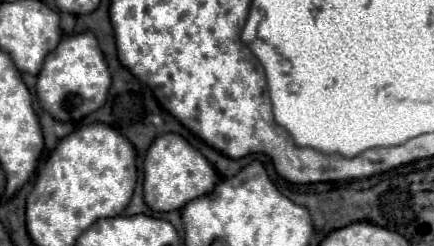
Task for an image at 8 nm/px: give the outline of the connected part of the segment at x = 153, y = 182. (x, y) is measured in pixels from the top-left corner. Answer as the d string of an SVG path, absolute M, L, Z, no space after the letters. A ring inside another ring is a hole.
M173 132L161 134L151 142L145 154L143 174L145 174L145 180L143 180L145 202L151 210L157 210L157 212L171 212L171 210L183 208L189 200L211 192L211 188L219 180L219 174L207 162L207 158L199 150L195 150L183 136Z

